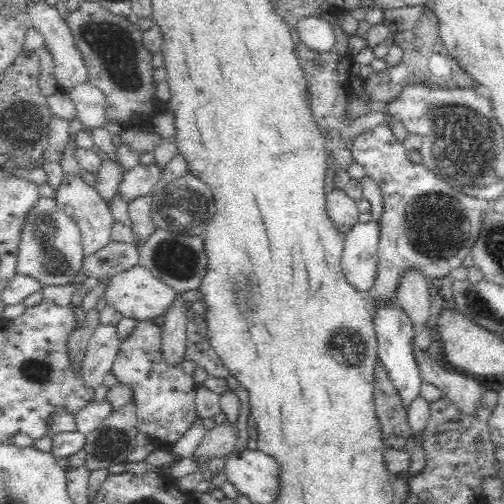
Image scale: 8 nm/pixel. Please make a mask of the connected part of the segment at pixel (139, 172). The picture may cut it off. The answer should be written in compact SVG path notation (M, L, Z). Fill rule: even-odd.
M158 162L140 163L123 174L120 182L120 195L130 202L134 198L150 195L157 183L160 183L163 167Z

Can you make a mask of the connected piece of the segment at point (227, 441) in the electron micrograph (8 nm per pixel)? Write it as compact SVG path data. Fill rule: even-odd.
M230 421L214 425L202 437L193 456L206 462L208 458L214 458L214 456L224 457L228 452L234 451L236 442L238 442L236 426L236 422Z

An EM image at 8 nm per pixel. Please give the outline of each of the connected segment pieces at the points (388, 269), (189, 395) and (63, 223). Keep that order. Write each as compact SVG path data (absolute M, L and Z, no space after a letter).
M385 124L354 139L353 157L378 184L383 199L377 277L365 293L374 313L380 305L396 304L398 283L406 271L418 271L426 280L451 277L450 272L462 266L464 257L471 254L490 202L454 189L423 163L412 162L409 151Z
M150 320L137 323L130 337L121 341L110 372L118 383L132 389L138 432L146 433L157 447L171 447L198 418L195 405L198 384L181 366L166 362L161 349L161 328Z
M38 198L34 206L26 212L22 222L20 238L18 238L18 254L16 254L16 272L36 279L41 285L67 285L70 278L80 273L82 266L82 239L78 225L58 206L54 198Z

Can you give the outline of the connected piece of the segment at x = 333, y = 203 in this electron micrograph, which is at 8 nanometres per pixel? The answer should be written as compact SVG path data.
M334 188L326 194L326 210L334 226L344 235L358 222L357 202L346 195L346 190Z

